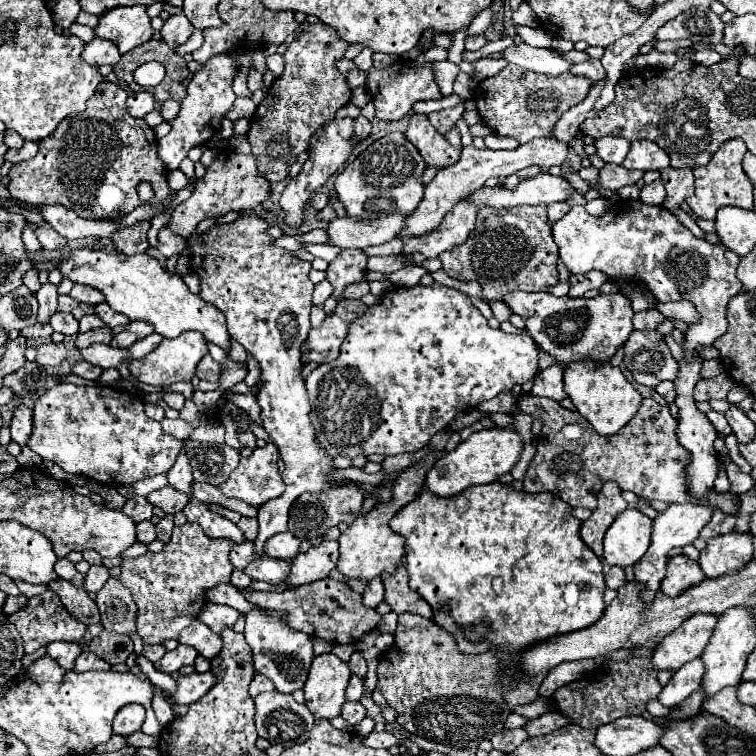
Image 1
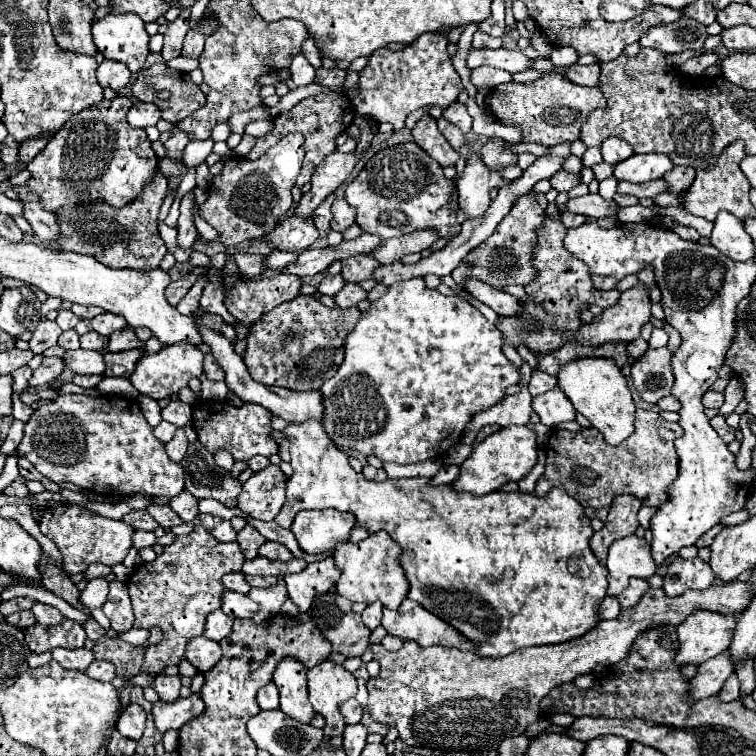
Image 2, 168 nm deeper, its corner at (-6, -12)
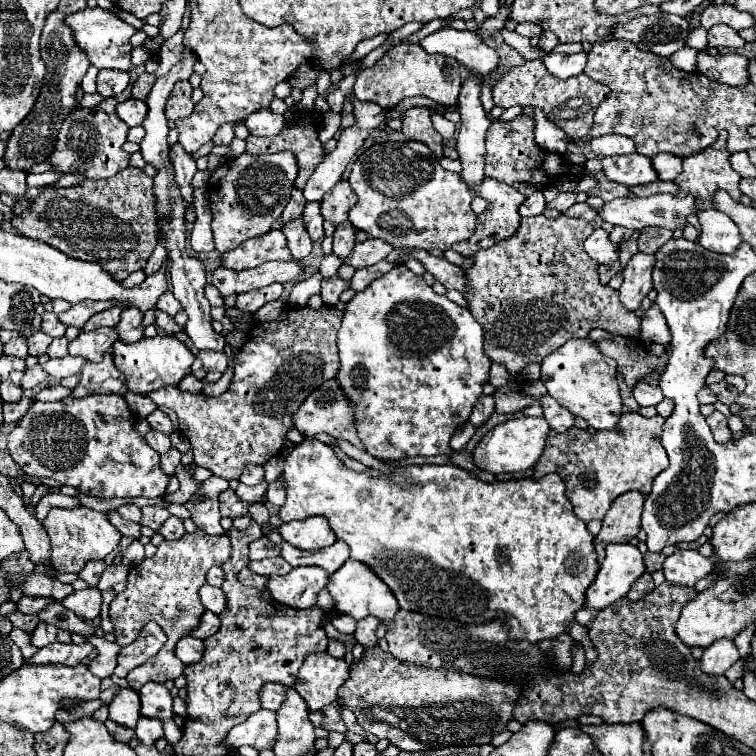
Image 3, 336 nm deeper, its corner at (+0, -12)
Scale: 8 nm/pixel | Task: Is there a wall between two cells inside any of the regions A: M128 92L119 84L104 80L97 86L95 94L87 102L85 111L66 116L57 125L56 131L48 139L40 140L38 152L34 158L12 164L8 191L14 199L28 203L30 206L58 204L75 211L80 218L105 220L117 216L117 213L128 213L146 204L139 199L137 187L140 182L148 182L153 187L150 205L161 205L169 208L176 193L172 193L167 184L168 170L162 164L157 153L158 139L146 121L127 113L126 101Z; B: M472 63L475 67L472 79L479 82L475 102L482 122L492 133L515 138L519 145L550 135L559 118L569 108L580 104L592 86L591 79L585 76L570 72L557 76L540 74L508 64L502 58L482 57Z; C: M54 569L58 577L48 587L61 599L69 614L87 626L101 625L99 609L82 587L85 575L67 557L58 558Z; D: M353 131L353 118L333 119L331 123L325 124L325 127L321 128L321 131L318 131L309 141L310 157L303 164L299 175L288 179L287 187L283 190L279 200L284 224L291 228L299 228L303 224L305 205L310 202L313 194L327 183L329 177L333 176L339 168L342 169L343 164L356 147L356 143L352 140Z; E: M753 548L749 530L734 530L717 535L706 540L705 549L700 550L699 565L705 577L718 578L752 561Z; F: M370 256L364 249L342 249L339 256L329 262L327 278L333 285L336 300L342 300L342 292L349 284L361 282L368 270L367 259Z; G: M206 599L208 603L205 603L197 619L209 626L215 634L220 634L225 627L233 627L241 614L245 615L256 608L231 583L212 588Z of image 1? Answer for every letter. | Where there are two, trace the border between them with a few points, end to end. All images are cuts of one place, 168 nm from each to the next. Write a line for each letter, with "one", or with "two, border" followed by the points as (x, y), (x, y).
A: one
B: two, border (508, 65), (495, 75), (486, 76), (478, 81)
C: two, border (57, 577), (63, 577), (81, 587)
D: one
E: one
F: one
G: two, border (208, 603), (216, 602), (231, 605), (240, 614)

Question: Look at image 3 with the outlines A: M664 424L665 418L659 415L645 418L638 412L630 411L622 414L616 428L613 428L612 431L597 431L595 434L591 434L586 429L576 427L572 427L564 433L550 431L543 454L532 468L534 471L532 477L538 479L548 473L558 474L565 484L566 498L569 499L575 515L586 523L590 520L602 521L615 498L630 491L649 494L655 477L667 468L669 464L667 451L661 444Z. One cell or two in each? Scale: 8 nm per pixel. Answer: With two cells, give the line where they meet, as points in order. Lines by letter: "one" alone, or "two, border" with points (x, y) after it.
A: one

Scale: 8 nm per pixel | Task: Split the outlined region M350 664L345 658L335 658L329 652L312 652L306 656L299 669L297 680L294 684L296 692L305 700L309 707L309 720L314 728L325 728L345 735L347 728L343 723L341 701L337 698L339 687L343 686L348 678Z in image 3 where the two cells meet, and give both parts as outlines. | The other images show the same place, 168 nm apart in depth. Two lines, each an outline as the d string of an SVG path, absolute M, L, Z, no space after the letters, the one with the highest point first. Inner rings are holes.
M312 652L306 656L294 684L310 711L322 710L336 702L339 687L348 678L350 664L329 652Z
M337 699L336 702L325 706L322 710L309 711L311 725L313 725L314 728L325 728L325 730L345 735L347 728L343 723L340 712L341 708L341 701Z

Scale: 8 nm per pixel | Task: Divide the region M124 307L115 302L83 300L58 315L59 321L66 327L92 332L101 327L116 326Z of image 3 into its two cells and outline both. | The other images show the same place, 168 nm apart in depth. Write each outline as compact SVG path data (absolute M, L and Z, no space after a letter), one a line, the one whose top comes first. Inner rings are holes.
M83 300L58 315L59 321L66 327L82 329L87 320L97 313L114 307L115 302Z
M115 303L114 307L91 316L91 318L87 320L86 324L84 324L82 332L92 332L93 330L97 330L97 328L116 326L121 318L123 309L124 307Z

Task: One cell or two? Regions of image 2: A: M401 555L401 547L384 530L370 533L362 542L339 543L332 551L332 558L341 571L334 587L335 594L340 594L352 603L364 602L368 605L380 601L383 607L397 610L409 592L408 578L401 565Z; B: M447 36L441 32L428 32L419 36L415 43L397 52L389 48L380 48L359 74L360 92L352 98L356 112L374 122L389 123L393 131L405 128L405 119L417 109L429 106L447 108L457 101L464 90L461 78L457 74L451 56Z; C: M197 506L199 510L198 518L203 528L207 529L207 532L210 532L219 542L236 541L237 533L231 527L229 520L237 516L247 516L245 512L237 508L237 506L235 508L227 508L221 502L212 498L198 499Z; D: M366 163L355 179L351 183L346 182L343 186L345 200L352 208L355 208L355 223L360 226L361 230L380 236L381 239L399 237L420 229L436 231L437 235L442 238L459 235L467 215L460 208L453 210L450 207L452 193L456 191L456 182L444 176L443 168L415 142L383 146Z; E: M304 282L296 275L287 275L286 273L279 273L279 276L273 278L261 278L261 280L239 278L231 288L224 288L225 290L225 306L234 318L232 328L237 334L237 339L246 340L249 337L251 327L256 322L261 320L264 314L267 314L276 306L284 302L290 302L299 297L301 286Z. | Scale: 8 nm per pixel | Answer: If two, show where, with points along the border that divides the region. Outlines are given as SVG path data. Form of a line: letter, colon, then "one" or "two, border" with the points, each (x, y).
A: one
B: one
C: two, border (199, 513), (211, 513), (228, 521)
D: one
E: one

